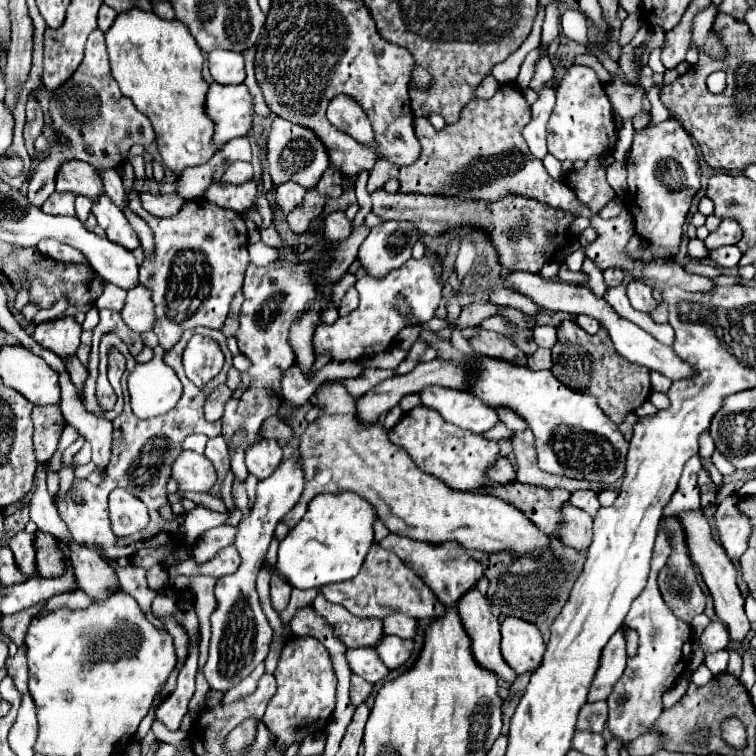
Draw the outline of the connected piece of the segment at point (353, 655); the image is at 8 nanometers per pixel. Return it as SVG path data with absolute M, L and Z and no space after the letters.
M359 647L359 649L347 649L345 653L347 663L351 667L351 673L363 677L369 683L377 683L387 675L387 667L379 659L373 647Z

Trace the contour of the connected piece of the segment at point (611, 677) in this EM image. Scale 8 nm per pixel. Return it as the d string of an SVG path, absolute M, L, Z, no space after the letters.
M621 627L611 637L611 641L605 645L605 649L601 653L599 673L595 673L595 681L591 685L589 701L605 701L611 695L615 683L621 679L621 675L625 671L625 665L627 665L625 633L627 633L627 627Z

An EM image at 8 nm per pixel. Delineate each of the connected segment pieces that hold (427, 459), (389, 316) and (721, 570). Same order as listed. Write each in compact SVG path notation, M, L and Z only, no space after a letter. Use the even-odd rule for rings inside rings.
M417 405L415 409L407 411L401 417L401 421L389 431L389 439L395 445L403 447L421 471L439 477L449 487L455 487L459 491L477 491L479 487L487 485L483 471L487 469L489 463L493 463L499 451L497 441L487 441L477 433L459 429L443 421L439 413L427 409L425 405Z
M431 257L421 259L409 259L399 269L385 277L361 277L355 283L355 289L361 293L361 303L355 311L351 311L347 317L339 317L333 325L317 323L313 333L313 349L315 357L329 355L337 361L347 359L359 359L361 357L373 356L389 349L393 344L398 332L403 327L414 326L414 322L427 322L434 317L438 302L443 297L439 275L435 273ZM403 293L407 303L411 305L411 315L401 317L397 311L395 295Z
M701 509L683 511L683 513L677 515L677 521L681 523L681 527L685 531L685 541L687 541L687 549L689 549L691 561L699 569L705 585L709 587L709 591L713 595L717 617L727 625L731 639L741 641L747 635L747 631L749 631L749 621L747 621L747 615L743 611L743 595L741 595L741 591L737 587L737 567L731 563L731 559L725 553L725 549L713 539L711 527L709 527L707 517L703 515Z

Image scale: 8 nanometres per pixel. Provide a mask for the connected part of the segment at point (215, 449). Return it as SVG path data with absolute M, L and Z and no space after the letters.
M217 435L217 437L211 437L207 441L207 447L205 447L205 455L209 457L209 461L215 465L215 471L217 471L217 483L211 487L209 495L215 495L221 499L221 485L229 473L229 453L227 453L227 443L223 439L223 435Z

